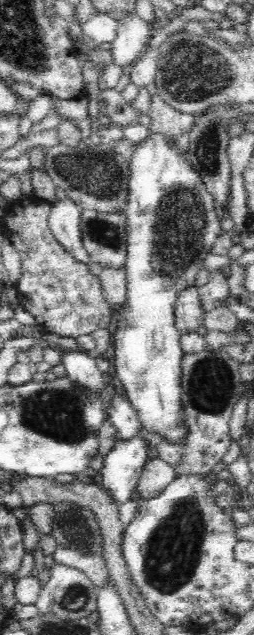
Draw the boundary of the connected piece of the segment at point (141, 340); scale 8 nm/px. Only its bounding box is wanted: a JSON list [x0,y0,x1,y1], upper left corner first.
[111,134,223,444]

